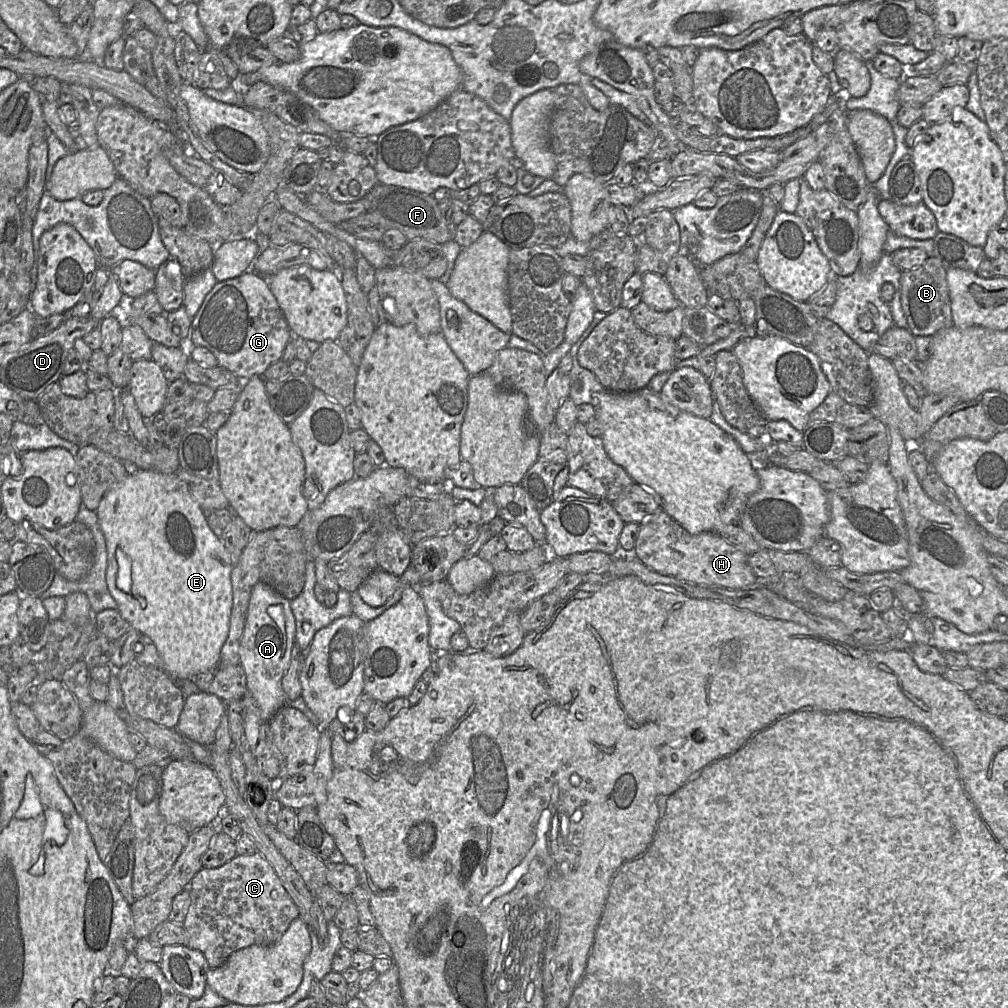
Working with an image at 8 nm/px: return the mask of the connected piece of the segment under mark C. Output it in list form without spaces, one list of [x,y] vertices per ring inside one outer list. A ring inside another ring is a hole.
[[[259,852],[236,855],[217,868],[202,867],[188,887],[190,904],[183,926],[188,935],[188,947],[199,950],[205,956],[210,969],[224,964],[235,951],[251,945],[270,945],[277,942],[290,923],[299,917],[299,909],[282,885],[271,864]]]

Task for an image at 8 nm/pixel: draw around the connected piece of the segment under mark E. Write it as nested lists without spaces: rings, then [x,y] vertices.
[[[137,470],[135,473],[130,474],[125,481],[119,484],[117,487],[108,491],[104,497],[101,499],[100,504],[96,510],[98,521],[100,528],[105,537],[106,549],[107,549],[107,570],[106,570],[106,582],[109,592],[112,597],[115,599],[118,605],[118,611],[122,615],[122,617],[135,629],[137,629],[140,633],[146,634],[150,637],[155,644],[158,653],[161,657],[163,670],[167,672],[174,680],[176,681],[194,681],[194,676],[200,672],[208,671],[210,669],[216,669],[221,657],[221,648],[227,639],[230,625],[230,615],[232,610],[232,586],[231,586],[231,572],[233,569],[233,565],[231,563],[229,552],[227,551],[223,540],[218,537],[213,530],[208,525],[206,516],[200,507],[200,505],[195,501],[190,492],[188,491],[187,486],[177,477],[176,473],[161,473],[154,470]]]

